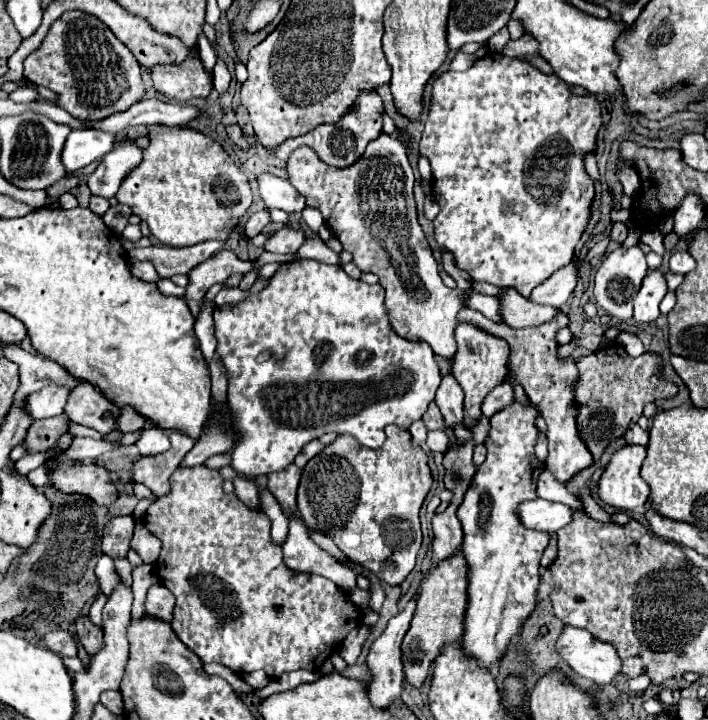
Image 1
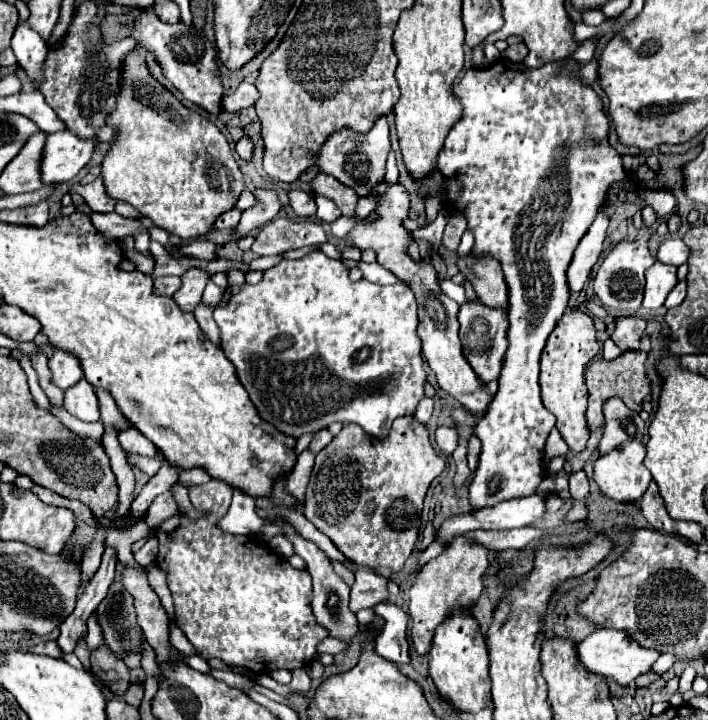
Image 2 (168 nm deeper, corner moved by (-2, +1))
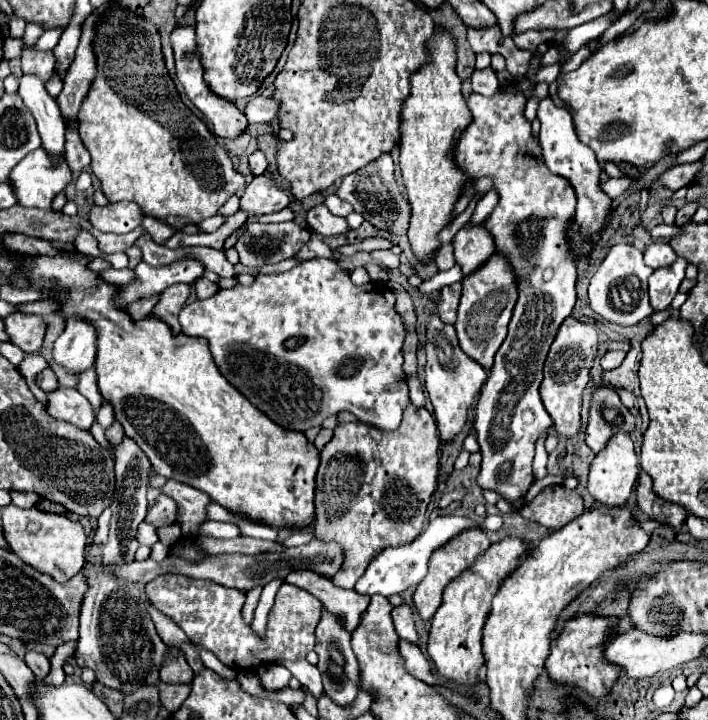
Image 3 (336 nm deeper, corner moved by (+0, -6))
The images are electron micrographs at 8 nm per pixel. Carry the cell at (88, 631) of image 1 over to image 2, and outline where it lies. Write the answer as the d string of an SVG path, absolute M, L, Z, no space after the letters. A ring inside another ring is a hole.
M100 645L90 653L90 665L92 671L100 677L100 681L116 695L122 695L128 689L130 685L128 667L106 645Z

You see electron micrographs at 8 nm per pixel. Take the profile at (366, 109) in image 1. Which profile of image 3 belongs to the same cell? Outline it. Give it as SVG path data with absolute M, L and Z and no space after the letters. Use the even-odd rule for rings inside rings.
M382 154L376 162L364 166L362 170L346 176L342 180L342 186L338 188L338 196L346 202L352 204L354 212L348 216L348 222L352 224L352 228L358 228L364 220L368 220L374 228L378 230L386 230L394 236L406 236L408 232L408 222L410 222L410 204L404 196L400 196L400 186L394 178L394 162L390 158L390 154Z

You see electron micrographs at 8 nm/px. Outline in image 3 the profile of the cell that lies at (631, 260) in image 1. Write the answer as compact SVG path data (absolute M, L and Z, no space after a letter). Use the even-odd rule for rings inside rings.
M616 244L598 266L588 286L588 304L604 320L620 326L634 326L648 318L654 310L648 300L648 276L654 270L642 260L642 252L632 244Z

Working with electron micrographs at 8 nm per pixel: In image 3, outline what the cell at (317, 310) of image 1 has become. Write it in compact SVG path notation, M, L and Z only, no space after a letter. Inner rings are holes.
M312 258L288 272L258 274L252 286L236 284L234 288L218 290L208 300L196 300L184 306L180 312L180 332L208 340L220 374L268 418L288 430L306 432L342 410L354 412L360 416L360 422L394 430L400 426L404 406L410 402L406 374L402 370L406 330L394 310L394 302L394 292L386 284L370 282L356 286L350 274L334 260ZM344 362L356 362L356 372L348 378L338 374Z

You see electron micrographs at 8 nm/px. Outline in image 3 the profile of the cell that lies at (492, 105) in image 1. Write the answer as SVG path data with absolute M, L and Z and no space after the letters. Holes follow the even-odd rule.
M512 84L502 86L490 98L472 92L468 98L468 108L474 116L474 122L462 132L456 144L456 162L468 174L468 178L490 176L494 180L494 188L498 190L500 200L494 212L484 222L484 226L492 232L496 248L508 256L510 266L518 274L518 304L514 308L514 316L508 326L506 342L496 352L494 366L480 390L474 422L474 430L482 452L478 484L484 490L498 490L508 502L524 496L530 484L534 482L532 476L534 444L538 436L552 426L552 418L546 414L546 408L538 394L542 382L542 366L560 324L572 314L572 308L576 304L576 260L568 246L568 224L574 218L576 194L572 192L568 180L550 174L550 170L546 168L540 144L532 136L530 122L524 118L524 106L526 106L524 94L516 90Z

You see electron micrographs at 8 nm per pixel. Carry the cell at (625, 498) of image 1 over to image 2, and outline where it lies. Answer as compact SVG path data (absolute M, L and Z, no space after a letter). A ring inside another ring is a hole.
M640 441L622 443L622 447L602 455L594 463L594 481L600 491L620 503L636 503L646 493L652 475L642 465L646 447Z

